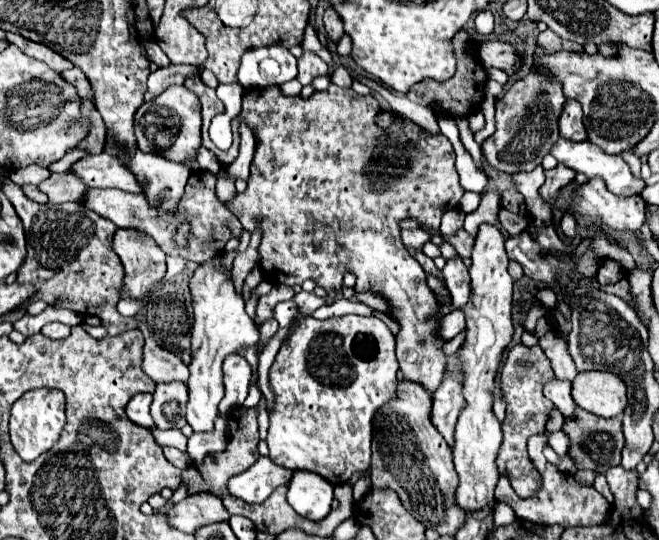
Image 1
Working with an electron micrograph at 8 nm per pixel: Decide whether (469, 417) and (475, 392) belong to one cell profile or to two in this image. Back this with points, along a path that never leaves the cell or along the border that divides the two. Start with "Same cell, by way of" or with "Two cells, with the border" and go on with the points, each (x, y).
Same cell, by way of (478, 406)

